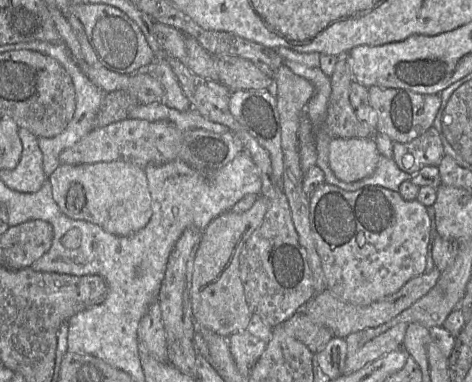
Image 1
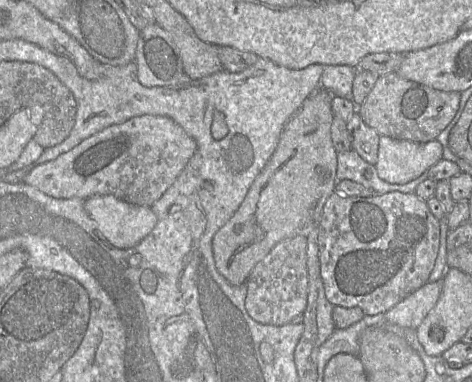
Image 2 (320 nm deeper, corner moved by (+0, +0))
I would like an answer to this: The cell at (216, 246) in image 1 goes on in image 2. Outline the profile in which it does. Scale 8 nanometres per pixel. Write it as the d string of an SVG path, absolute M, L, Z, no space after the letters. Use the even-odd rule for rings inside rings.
M320 87L286 124L271 159L256 177L232 218L212 240L218 272L233 286L245 284L253 268L280 241L307 236L319 226L324 204L336 192L337 152L332 143L333 94Z

